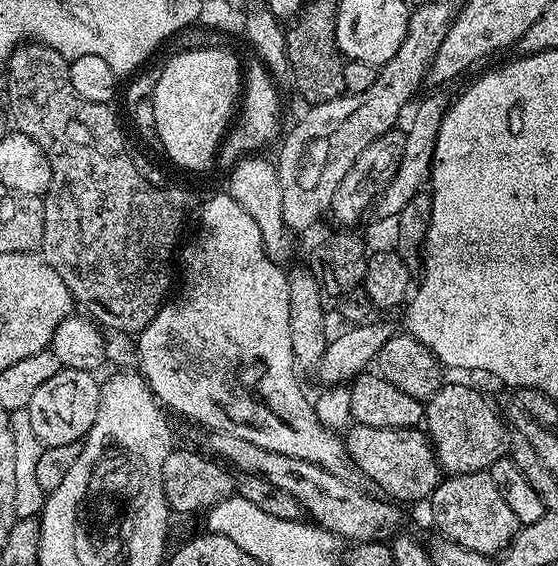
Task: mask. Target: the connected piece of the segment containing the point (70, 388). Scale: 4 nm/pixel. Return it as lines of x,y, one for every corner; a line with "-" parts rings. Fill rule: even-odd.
61,369
31,398
28,410
31,415
31,431
45,447
63,447
67,443
81,441
95,423
95,411
99,411
99,395
102,382
87,371

